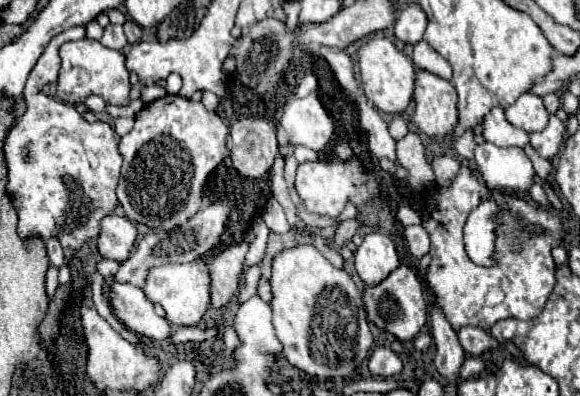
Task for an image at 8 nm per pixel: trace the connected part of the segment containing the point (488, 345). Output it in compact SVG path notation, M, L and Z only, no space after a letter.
M471 325L461 327L459 341L469 355L483 355L485 351L493 351L497 347L497 341L491 337L487 329L471 327Z

